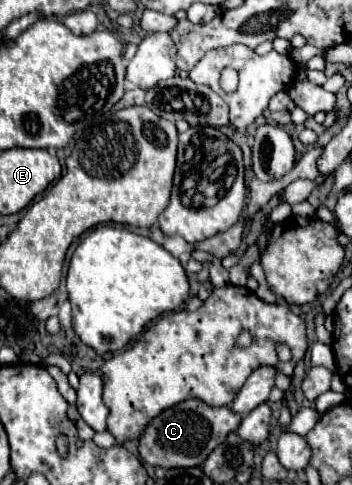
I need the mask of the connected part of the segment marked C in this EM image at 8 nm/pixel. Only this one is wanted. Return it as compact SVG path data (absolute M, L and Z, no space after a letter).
M186 399L164 409L144 427L138 437L138 451L140 457L152 467L198 467L228 437L228 433L238 429L238 425L240 417L236 417L230 407L210 407L198 399Z

